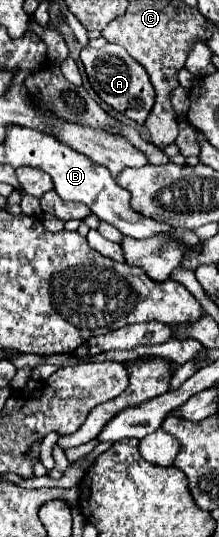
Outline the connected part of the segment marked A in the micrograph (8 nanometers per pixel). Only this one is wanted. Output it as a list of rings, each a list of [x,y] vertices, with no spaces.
[[[104,45],[98,51],[92,47],[84,47],[80,53],[80,59],[84,63],[84,69],[86,69],[86,75],[88,75],[92,89],[98,91],[98,97],[104,103],[108,103],[116,111],[124,113],[126,117],[134,119],[136,123],[146,121],[146,117],[150,115],[152,105],[154,105],[154,87],[148,79],[146,69],[136,59],[132,59],[124,47]]]

